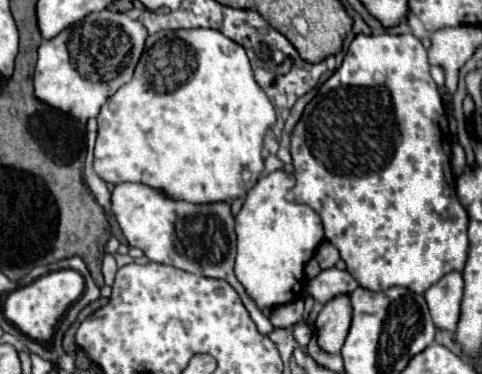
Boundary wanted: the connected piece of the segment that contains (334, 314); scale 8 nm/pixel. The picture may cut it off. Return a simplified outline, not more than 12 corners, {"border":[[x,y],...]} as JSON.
{"border":[[350,297],[324,305],[316,343],[324,353],[340,353],[350,329]]}

